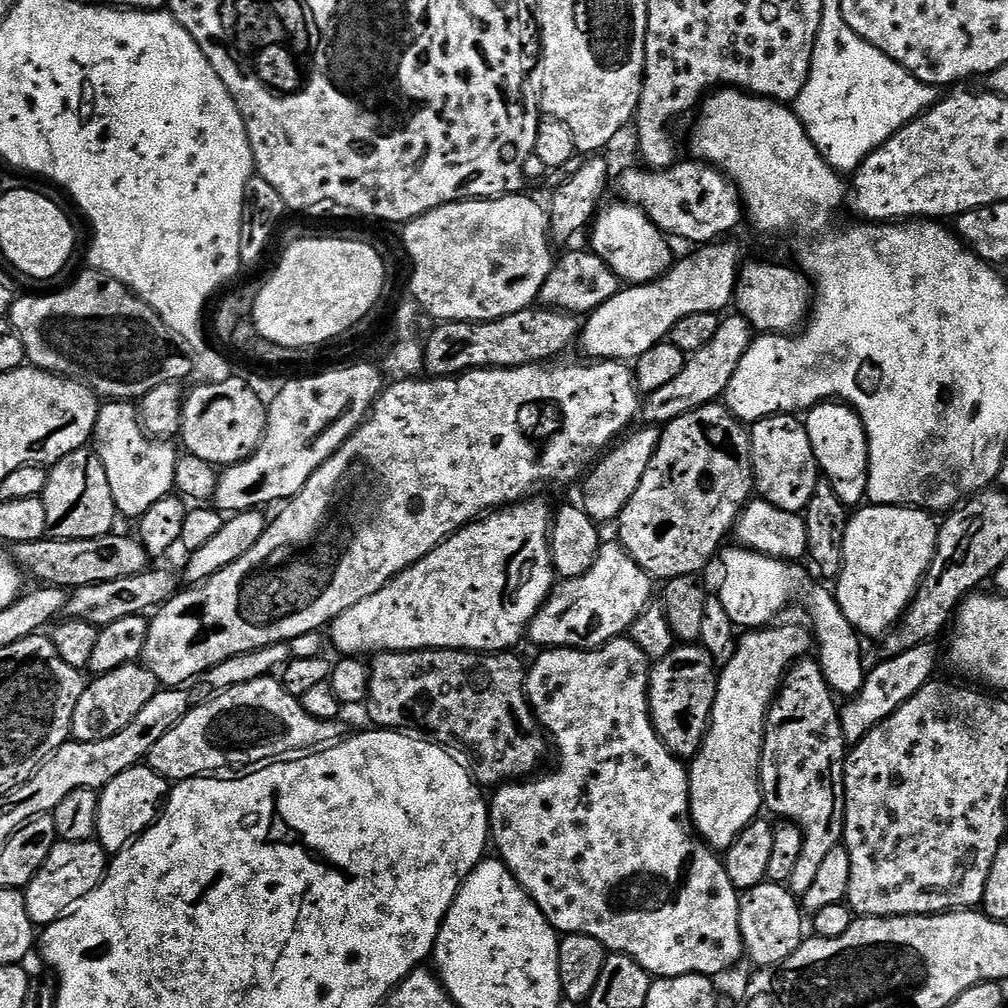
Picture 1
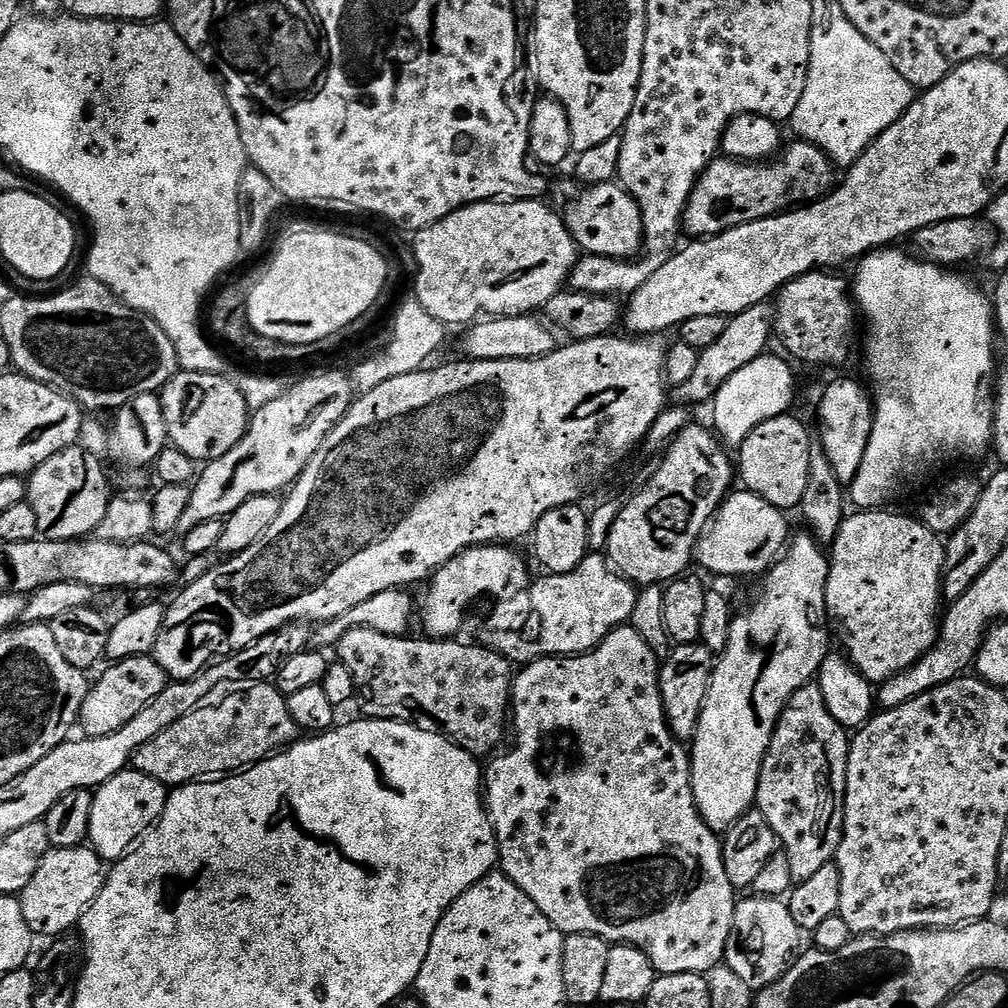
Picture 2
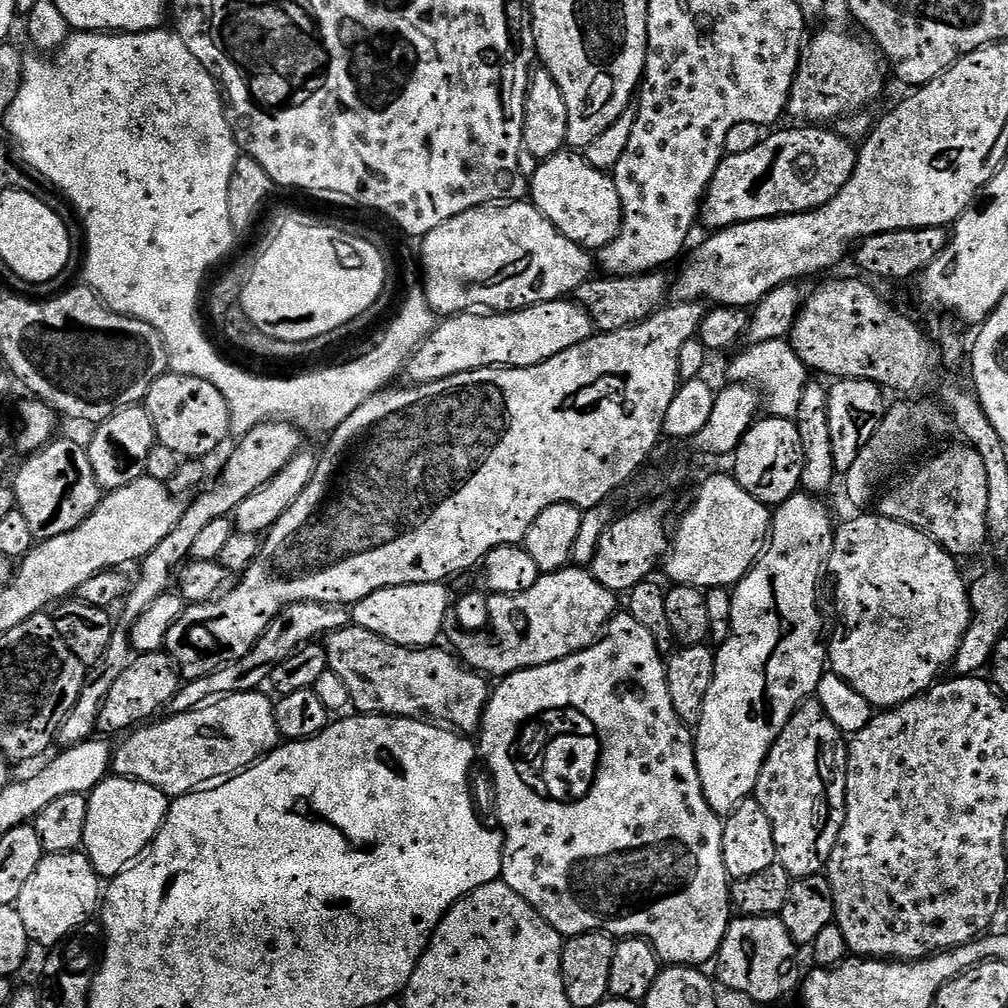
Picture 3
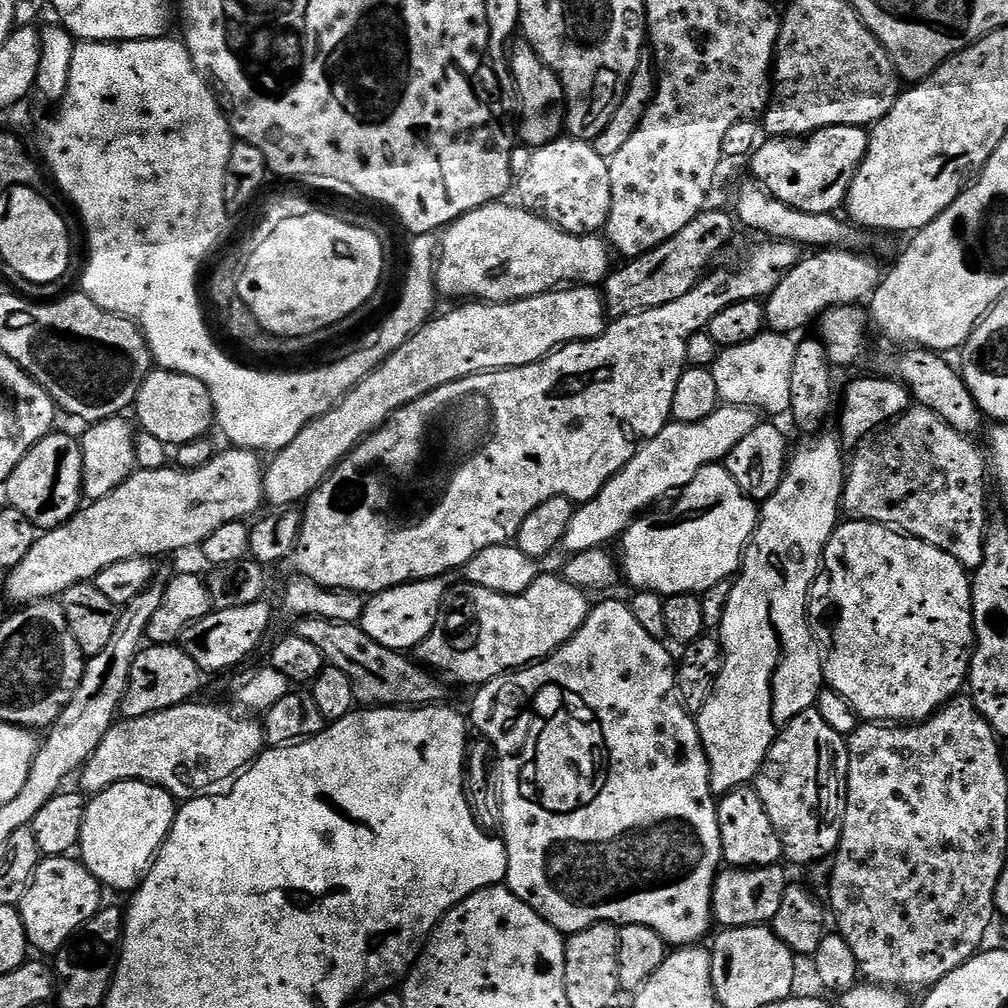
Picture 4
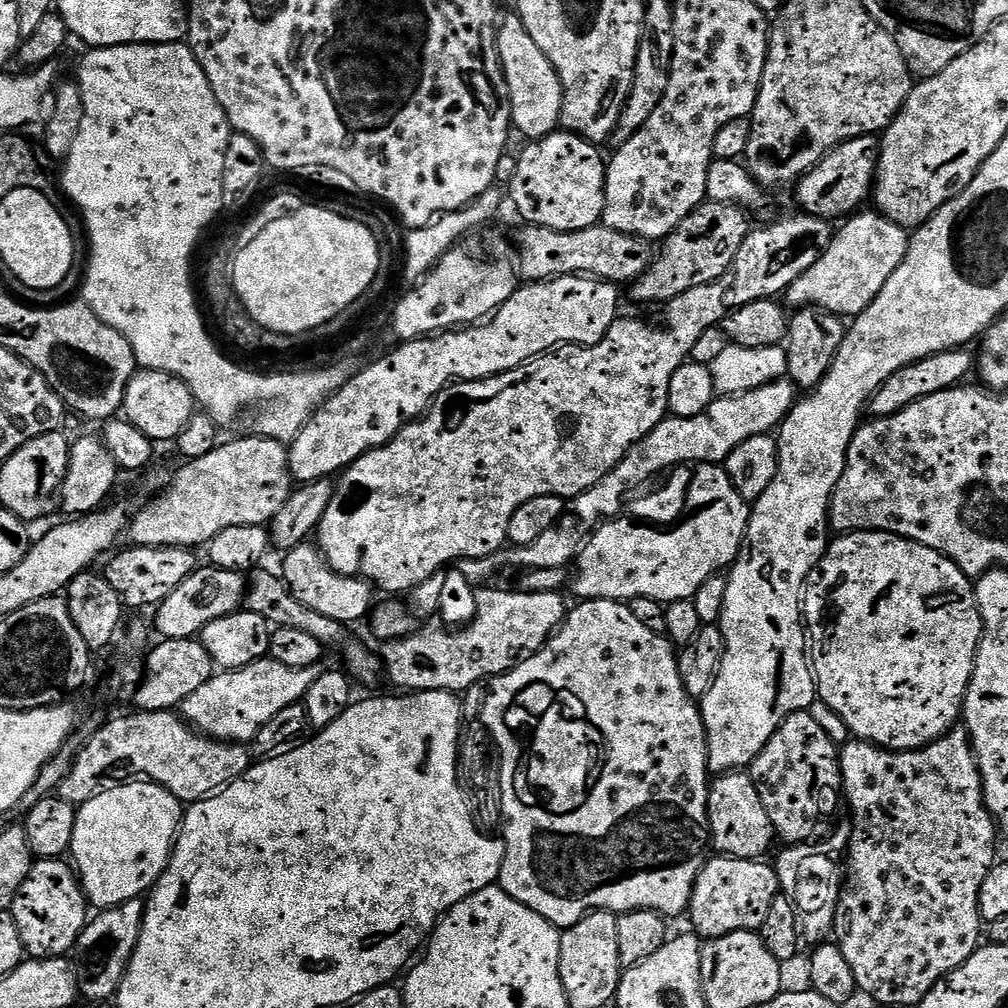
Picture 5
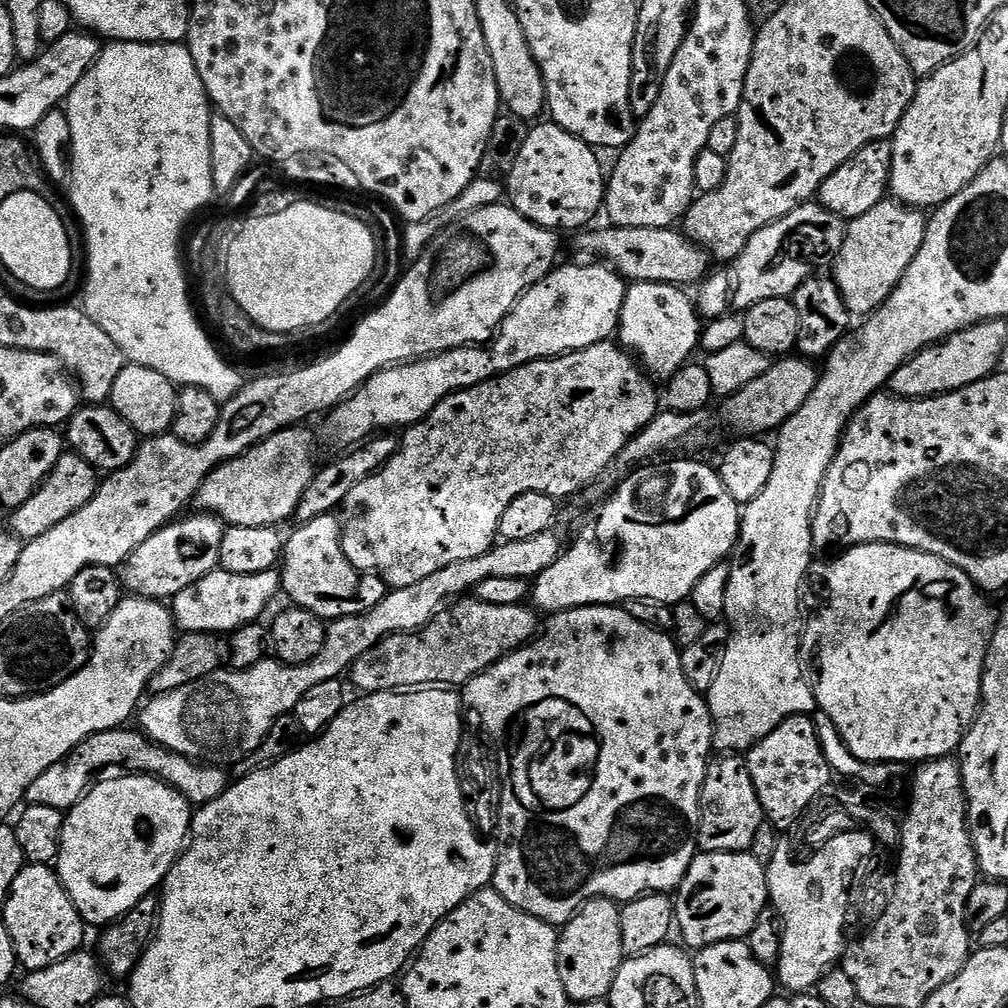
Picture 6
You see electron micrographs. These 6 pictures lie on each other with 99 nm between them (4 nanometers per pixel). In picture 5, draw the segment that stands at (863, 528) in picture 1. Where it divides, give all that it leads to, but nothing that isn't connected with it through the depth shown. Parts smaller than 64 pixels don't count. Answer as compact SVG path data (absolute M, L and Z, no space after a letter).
M850 532L837 535L829 543L824 557L816 564L815 571L814 579L807 585L802 597L802 619L810 637L810 660L815 668L818 699L830 706L830 710L834 710L834 714L838 714L842 722L846 722L849 733L855 739L865 740L880 748L891 748L893 752L914 752L932 744L957 727L964 710L966 690L970 686L970 678L976 665L980 637L984 635L974 584L969 576L953 560L947 560L940 552L889 532Z

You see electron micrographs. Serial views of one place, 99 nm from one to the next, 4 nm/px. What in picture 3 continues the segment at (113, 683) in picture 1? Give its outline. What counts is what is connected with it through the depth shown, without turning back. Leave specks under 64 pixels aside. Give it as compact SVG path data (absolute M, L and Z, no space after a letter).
M167 651L137 655L132 663L126 666L126 670L122 670L121 676L115 680L110 694L106 694L106 702L102 702L100 717L96 723L97 729L101 733L120 732L119 734L124 734L151 721L157 715L155 712L159 708L167 709L171 705L181 683L182 677L176 663L172 661Z

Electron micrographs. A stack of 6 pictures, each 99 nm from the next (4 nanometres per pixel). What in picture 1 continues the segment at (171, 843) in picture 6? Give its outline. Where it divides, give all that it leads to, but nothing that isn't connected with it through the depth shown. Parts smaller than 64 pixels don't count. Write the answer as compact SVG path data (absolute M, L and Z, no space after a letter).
M147 766L131 768L111 780L100 792L98 806L96 840L104 847L104 851L109 854L121 852L147 828L151 828L160 817L169 791L169 781Z

